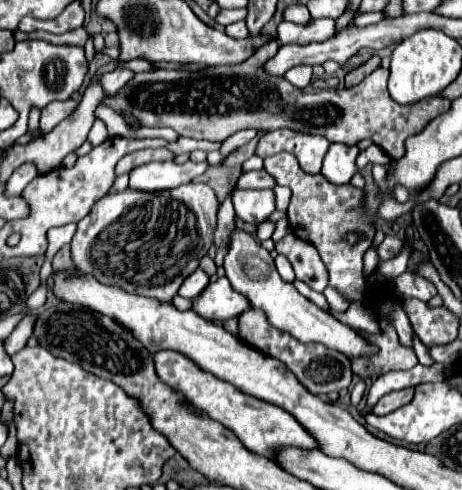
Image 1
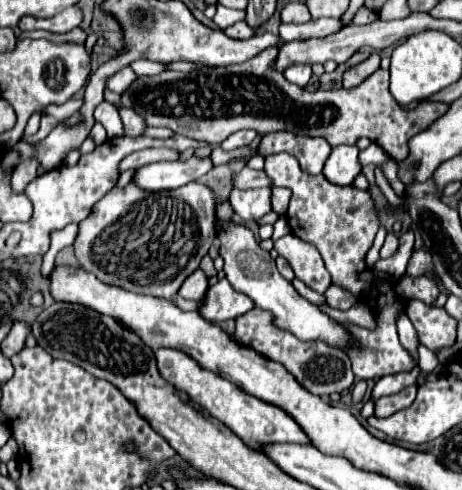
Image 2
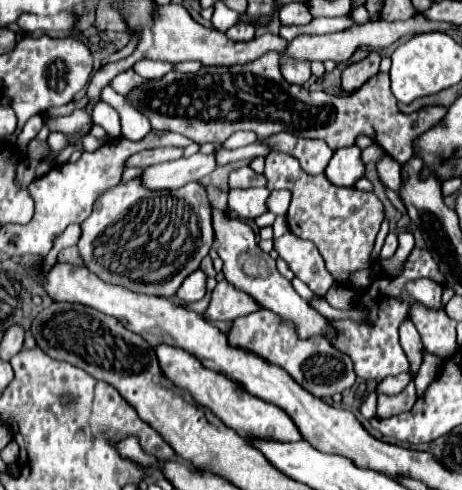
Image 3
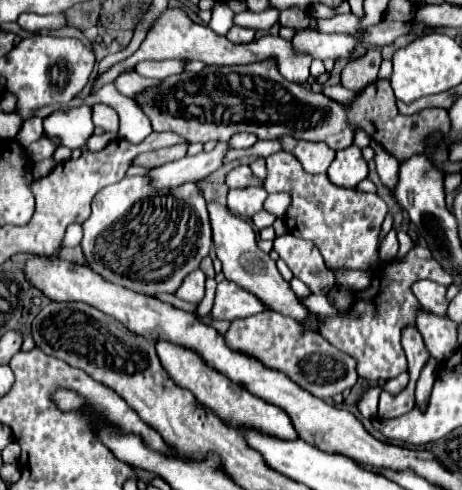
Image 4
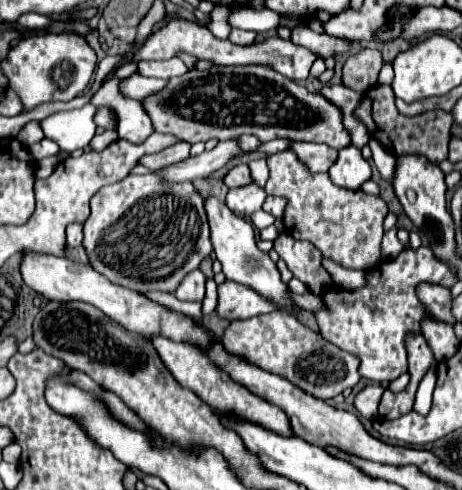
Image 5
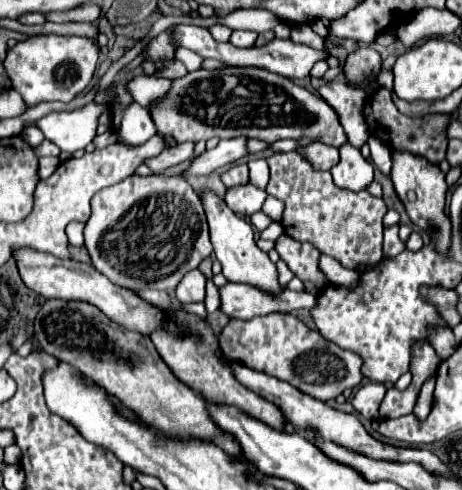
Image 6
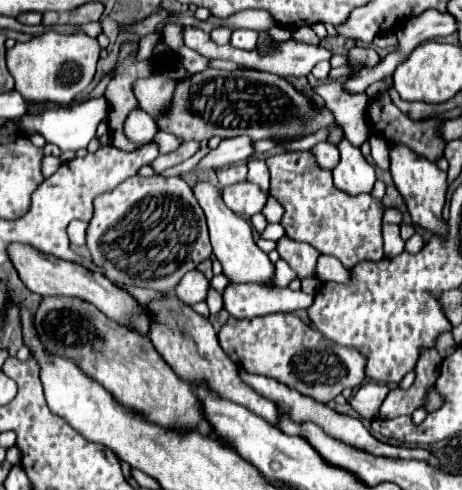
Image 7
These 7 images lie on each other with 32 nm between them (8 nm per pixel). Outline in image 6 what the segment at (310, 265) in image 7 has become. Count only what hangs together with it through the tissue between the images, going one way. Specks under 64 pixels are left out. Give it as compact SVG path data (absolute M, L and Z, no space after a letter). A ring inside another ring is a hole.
M282 234L276 240L276 252L294 272L294 276L300 278L302 282L312 282L316 286L316 292L322 292L324 286L330 284L326 274L322 274L322 270L318 266L320 250L314 248L312 244L296 242L288 234Z

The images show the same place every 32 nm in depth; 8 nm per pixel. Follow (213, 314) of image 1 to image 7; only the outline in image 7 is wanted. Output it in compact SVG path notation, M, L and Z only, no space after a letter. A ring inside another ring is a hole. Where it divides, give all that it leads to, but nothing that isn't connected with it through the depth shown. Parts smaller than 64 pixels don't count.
M228 284L222 292L224 310L234 318L254 318L274 312L294 312L312 306L314 296L290 288L266 288L260 284Z

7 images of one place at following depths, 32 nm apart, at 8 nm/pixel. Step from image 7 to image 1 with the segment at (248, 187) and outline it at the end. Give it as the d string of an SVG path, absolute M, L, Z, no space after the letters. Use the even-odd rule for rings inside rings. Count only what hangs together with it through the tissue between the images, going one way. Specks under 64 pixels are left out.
M234 190L232 194L236 216L248 224L260 224L276 210L274 190Z

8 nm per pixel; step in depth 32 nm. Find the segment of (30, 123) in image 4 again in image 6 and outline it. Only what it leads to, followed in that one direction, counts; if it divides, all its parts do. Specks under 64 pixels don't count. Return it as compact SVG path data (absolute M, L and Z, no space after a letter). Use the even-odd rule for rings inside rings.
M30 124L20 132L20 138L24 138L24 142L28 142L30 146L36 146L44 140L44 134L36 128L36 124Z

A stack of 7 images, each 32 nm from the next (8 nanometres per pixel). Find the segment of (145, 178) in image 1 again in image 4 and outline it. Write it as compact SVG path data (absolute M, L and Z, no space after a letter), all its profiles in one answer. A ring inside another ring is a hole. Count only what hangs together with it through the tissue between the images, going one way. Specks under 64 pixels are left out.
M218 142L212 152L184 156L176 162L150 168L148 170L150 184L154 188L176 188L186 182L198 182L222 166L222 156L226 150L228 150L228 144Z

